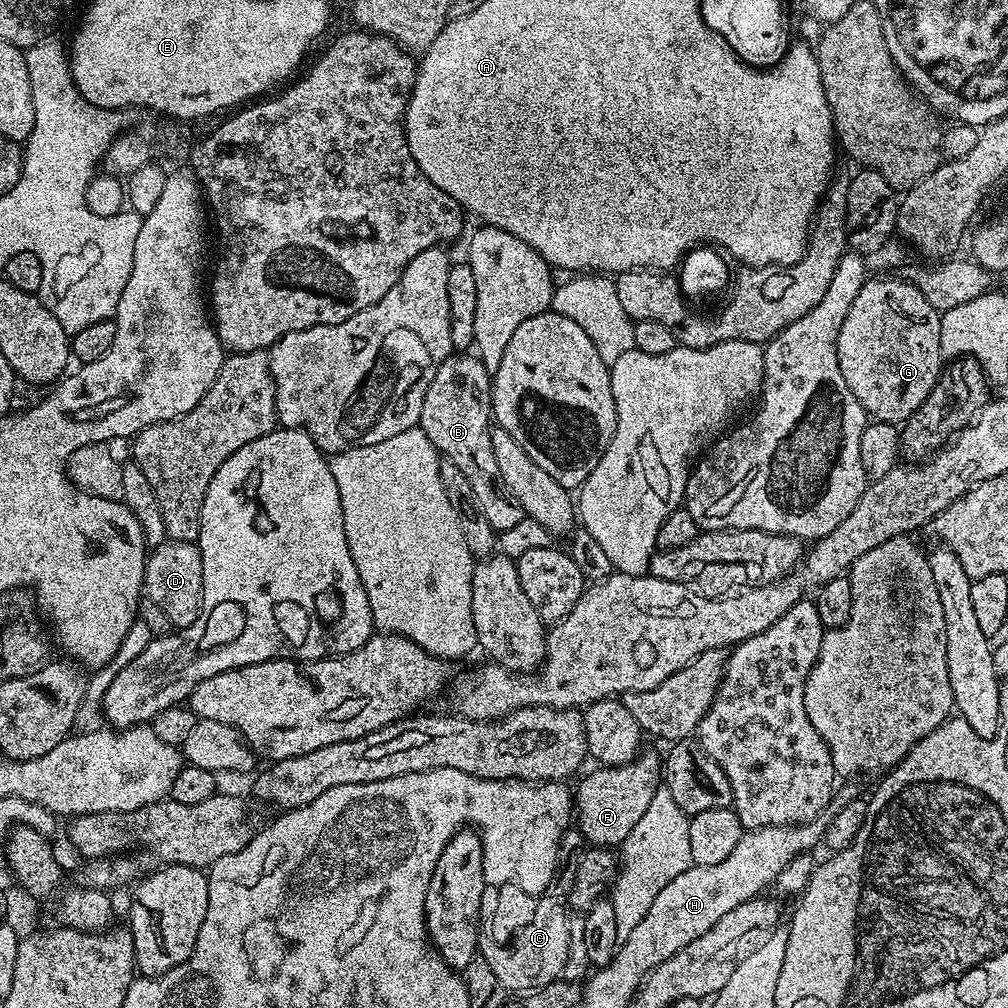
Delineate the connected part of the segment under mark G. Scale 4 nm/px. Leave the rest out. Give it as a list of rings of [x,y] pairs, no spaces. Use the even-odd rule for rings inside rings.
[[[893,278],[893,280],[872,279],[865,279],[862,289],[858,292],[858,297],[854,298],[854,302],[850,304],[850,308],[847,310],[846,318],[843,319],[842,329],[839,331],[838,338],[836,339],[838,364],[840,371],[842,371],[842,376],[846,381],[846,386],[849,386],[850,392],[862,402],[862,406],[869,417],[873,421],[885,420],[887,424],[899,425],[901,422],[909,420],[918,410],[918,406],[922,406],[922,402],[926,402],[930,390],[940,378],[942,371],[942,357],[940,355],[941,313],[936,312],[934,306],[930,306],[930,302],[926,302],[926,298],[922,298],[922,294],[913,284],[907,284],[906,281],[899,278]]]

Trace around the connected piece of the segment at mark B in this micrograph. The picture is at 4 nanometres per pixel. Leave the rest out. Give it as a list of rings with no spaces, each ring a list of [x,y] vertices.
[[[472,354],[447,356],[434,374],[430,382],[430,390],[426,390],[426,402],[422,402],[422,414],[418,426],[426,434],[426,438],[430,438],[430,442],[441,457],[454,462],[454,466],[458,466],[458,470],[466,474],[466,482],[470,482],[474,490],[478,510],[485,516],[486,522],[490,522],[492,529],[499,534],[510,530],[510,526],[514,526],[517,522],[522,522],[524,511],[514,498],[514,494],[506,491],[502,482],[498,462],[494,459],[491,438],[493,425],[490,423],[492,419],[492,376],[485,370],[482,361]]]

